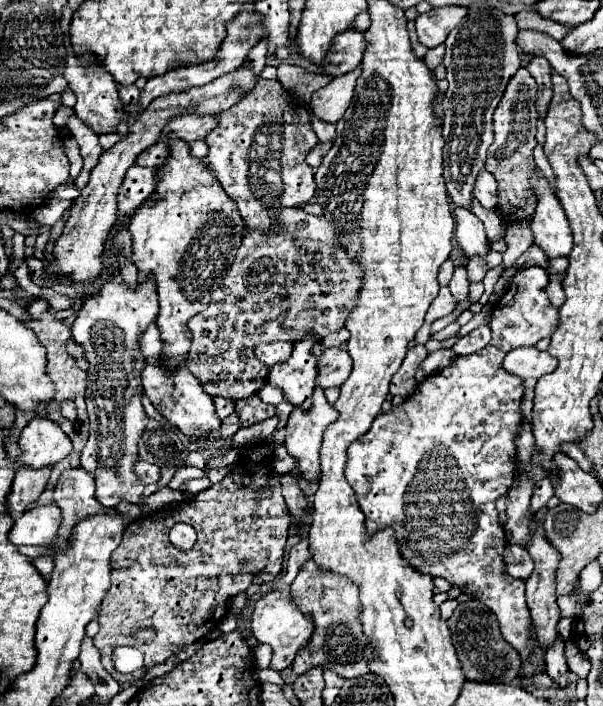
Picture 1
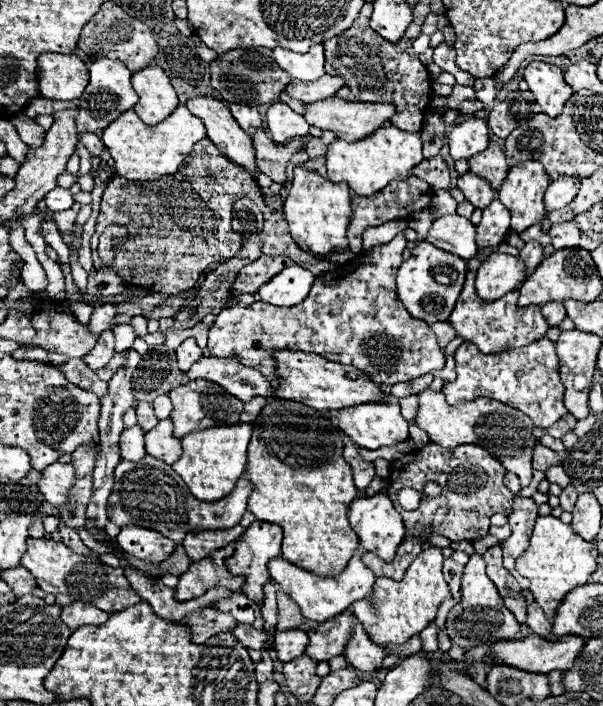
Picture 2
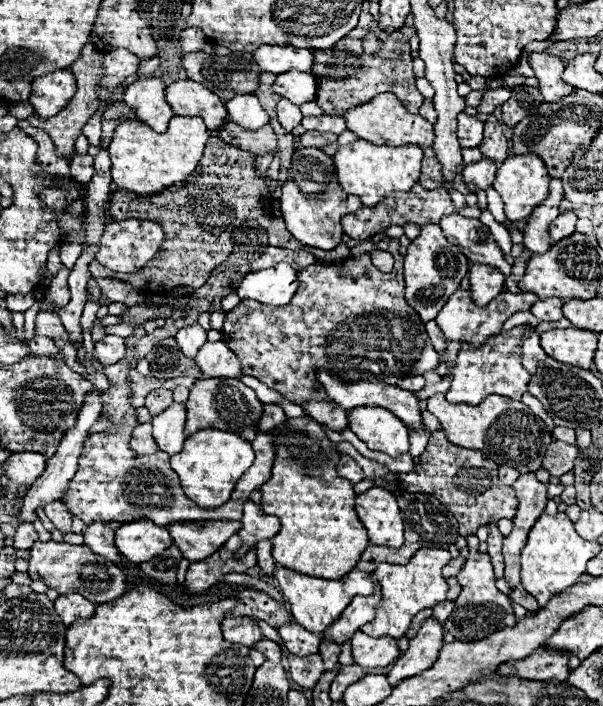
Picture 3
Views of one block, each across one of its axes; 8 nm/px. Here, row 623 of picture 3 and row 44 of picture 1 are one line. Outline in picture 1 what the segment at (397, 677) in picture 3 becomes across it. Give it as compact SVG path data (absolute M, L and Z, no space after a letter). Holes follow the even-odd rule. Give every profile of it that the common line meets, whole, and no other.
M444 6L444 8L432 8L430 12L424 12L416 18L416 32L418 40L434 48L442 44L448 36L448 32L468 14L466 8L462 6Z

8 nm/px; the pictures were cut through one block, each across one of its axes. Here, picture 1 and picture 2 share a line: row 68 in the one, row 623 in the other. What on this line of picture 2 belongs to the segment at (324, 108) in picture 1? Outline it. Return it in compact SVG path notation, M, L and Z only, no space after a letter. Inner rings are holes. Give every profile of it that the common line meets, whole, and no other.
M356 622L352 636L344 648L344 656L352 668L362 670L362 672L374 672L384 660L384 646L372 644L362 624Z

